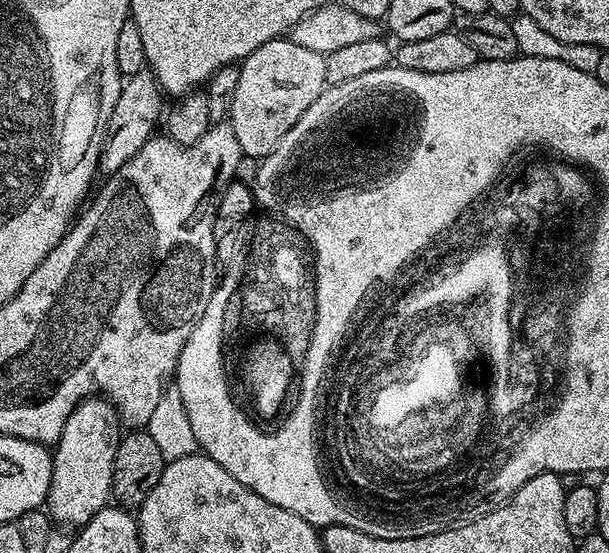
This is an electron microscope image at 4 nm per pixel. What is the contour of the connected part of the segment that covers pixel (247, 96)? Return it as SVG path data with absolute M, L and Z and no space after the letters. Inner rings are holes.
M285 36L250 52L250 56L239 63L239 68L238 89L234 91L234 104L227 121L234 128L234 136L238 136L241 155L259 160L280 144L286 132L298 124L298 116L318 100L328 85L326 57L294 44L291 37Z

